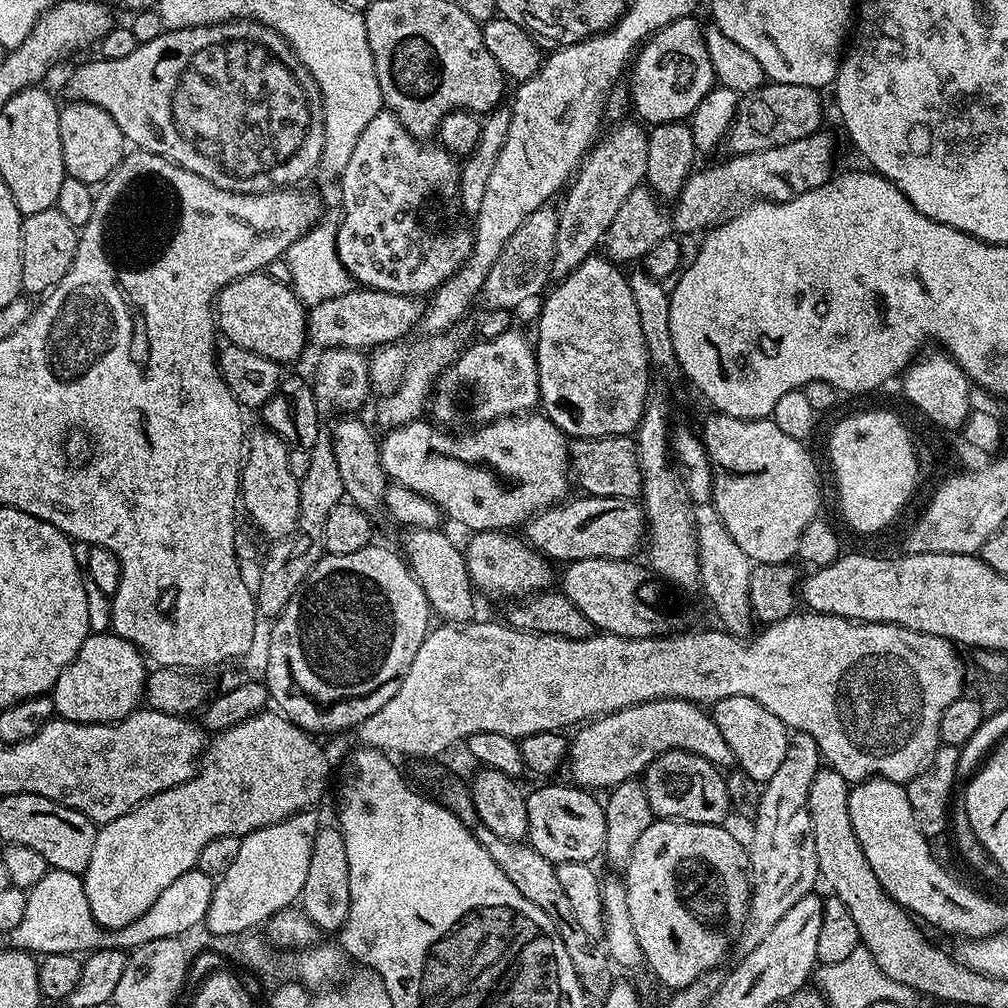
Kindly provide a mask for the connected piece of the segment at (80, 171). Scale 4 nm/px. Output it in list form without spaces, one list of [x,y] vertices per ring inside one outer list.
[[[72,100],[68,105],[60,108],[58,118],[58,134],[62,138],[62,158],[64,170],[70,178],[78,178],[78,182],[86,182],[93,186],[99,186],[108,179],[108,175],[124,161],[126,155],[126,141],[122,130],[118,130],[118,122],[102,110],[102,106],[94,106],[85,100]]]

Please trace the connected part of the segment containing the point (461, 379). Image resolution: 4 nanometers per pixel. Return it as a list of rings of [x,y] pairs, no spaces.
[[[509,330],[498,334],[493,340],[481,339],[480,344],[472,344],[463,349],[456,361],[445,368],[444,373],[436,380],[436,387],[430,397],[430,416],[437,425],[456,426],[464,424],[479,426],[488,424],[497,417],[519,416],[533,411],[540,403],[538,386],[538,366],[533,345],[520,332]]]

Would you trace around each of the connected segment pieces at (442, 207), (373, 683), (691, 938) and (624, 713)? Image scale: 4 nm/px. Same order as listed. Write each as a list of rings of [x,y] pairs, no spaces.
[[[382,110],[378,114],[374,114],[374,119],[367,124],[366,130],[362,130],[358,143],[354,145],[354,154],[350,154],[350,162],[346,162],[346,170],[338,181],[341,210],[339,209],[340,225],[336,235],[336,249],[342,266],[348,271],[348,275],[352,277],[353,281],[357,285],[373,288],[379,292],[402,294],[403,296],[426,296],[437,290],[446,278],[453,276],[472,253],[472,228],[464,224],[448,224],[448,203],[451,200],[453,203],[457,199],[459,183],[458,160],[448,149],[441,148],[439,143],[425,142],[423,139],[412,136],[392,112]]]
[[[379,542],[370,543],[362,550],[354,550],[354,554],[324,555],[310,570],[310,574],[306,574],[294,598],[286,602],[286,610],[282,610],[282,614],[275,617],[273,624],[276,625],[273,626],[272,633],[268,636],[268,657],[264,660],[262,679],[264,685],[268,687],[271,703],[305,732],[309,734],[344,732],[347,728],[355,729],[363,720],[370,718],[370,714],[378,714],[378,710],[382,710],[382,706],[386,706],[386,702],[390,702],[390,698],[398,694],[410,670],[410,662],[414,662],[414,654],[418,654],[418,646],[422,646],[422,642],[427,638],[430,631],[428,619],[433,619],[434,613],[428,607],[428,599],[422,586],[418,586],[418,582],[409,572],[407,563],[397,553],[396,556],[390,549],[383,548]]]
[[[653,819],[652,824],[638,838],[634,850],[630,854],[630,862],[623,877],[626,886],[626,906],[630,906],[630,918],[634,922],[634,934],[638,938],[638,946],[644,955],[644,964],[652,967],[652,972],[668,987],[668,990],[685,988],[690,986],[706,972],[715,972],[724,960],[724,954],[728,950],[728,939],[733,939],[734,934],[739,933],[744,917],[747,915],[748,893],[750,891],[750,877],[748,874],[748,854],[743,843],[736,841],[732,832],[727,832],[727,827],[718,824],[691,824],[685,820]]]
[[[647,700],[644,704],[635,704],[629,708],[623,708],[617,712],[609,712],[606,716],[597,716],[585,723],[583,726],[575,729],[576,737],[571,737],[568,751],[566,753],[566,772],[570,777],[573,785],[579,786],[585,790],[597,790],[596,788],[604,788],[603,790],[611,790],[618,787],[622,782],[627,780],[637,779],[643,773],[644,769],[650,766],[650,762],[654,762],[654,758],[658,758],[663,752],[673,752],[674,750],[682,750],[690,754],[698,754],[702,758],[706,758],[706,762],[710,762],[715,768],[727,770],[727,768],[735,769],[737,767],[736,759],[734,758],[734,750],[730,750],[730,745],[726,743],[726,738],[722,738],[722,730],[718,730],[718,726],[712,721],[711,715],[701,705],[693,704],[690,700]]]

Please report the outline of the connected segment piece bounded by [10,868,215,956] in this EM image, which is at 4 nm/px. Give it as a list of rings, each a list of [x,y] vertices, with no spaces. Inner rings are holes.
[[[50,868],[36,886],[27,893],[25,917],[12,930],[11,949],[29,951],[36,956],[54,953],[72,955],[96,952],[98,949],[118,949],[131,952],[158,938],[184,936],[207,919],[215,881],[201,871],[192,869],[176,878],[162,890],[146,913],[120,928],[104,928],[94,918],[86,899],[83,877],[72,871]]]

